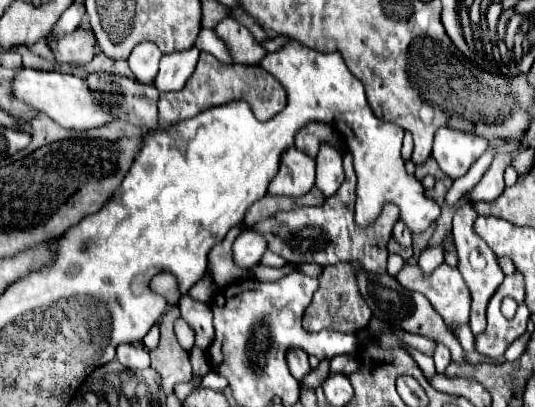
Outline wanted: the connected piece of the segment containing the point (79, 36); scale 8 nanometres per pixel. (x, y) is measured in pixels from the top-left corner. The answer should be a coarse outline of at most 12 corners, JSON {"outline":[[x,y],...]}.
{"outline":[[74,30],[52,46],[58,64],[86,66],[96,54],[90,30]]}

